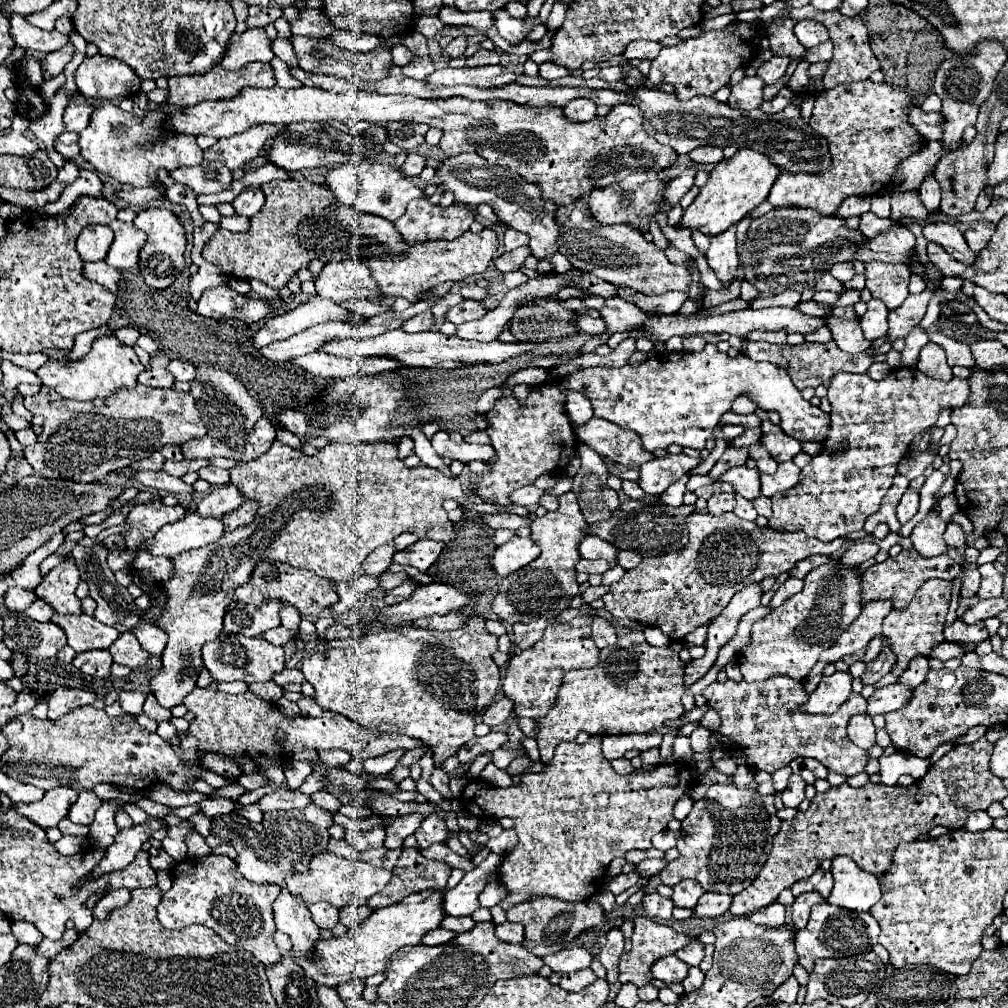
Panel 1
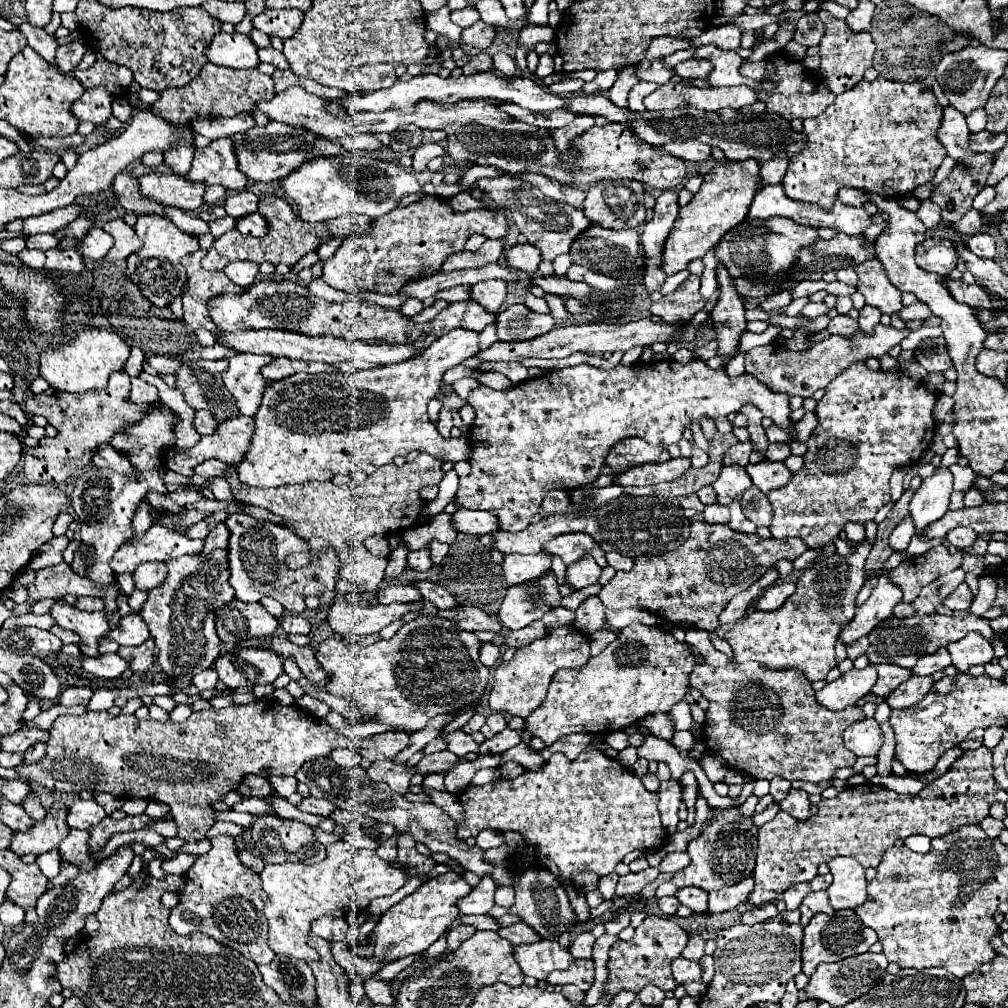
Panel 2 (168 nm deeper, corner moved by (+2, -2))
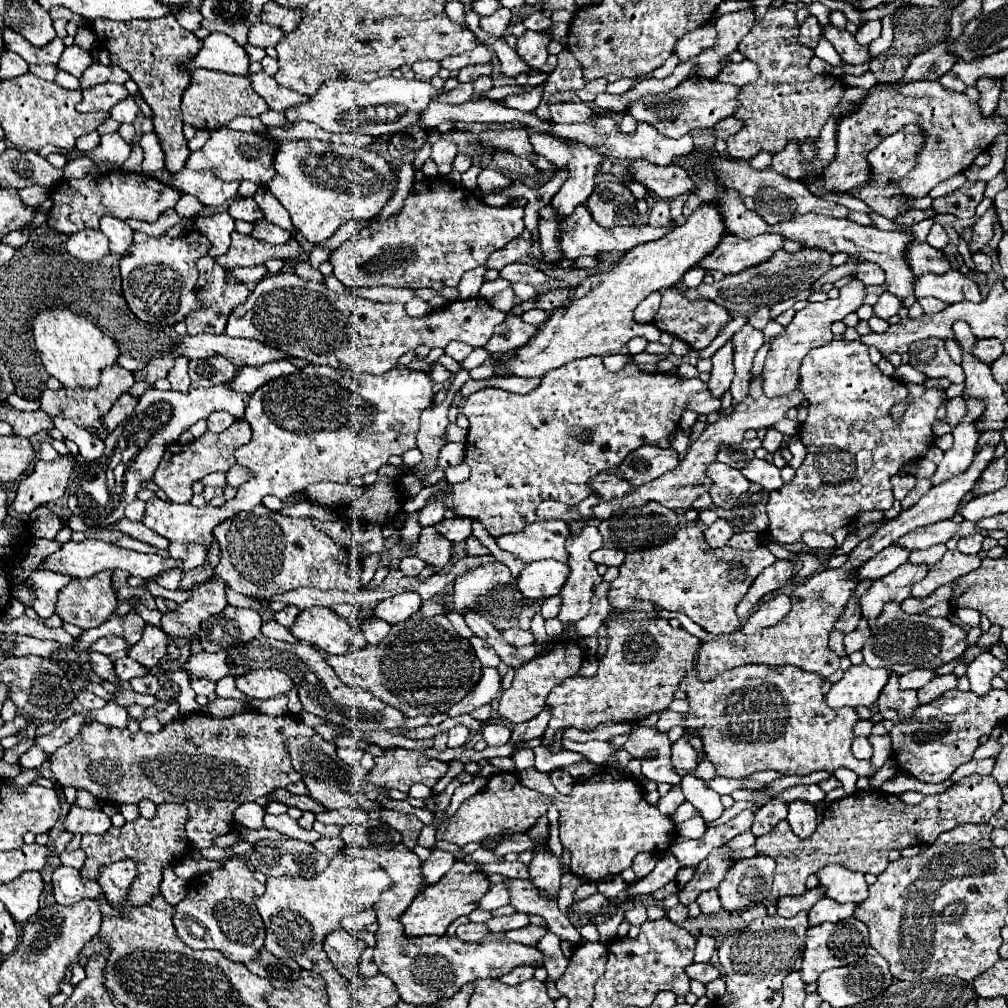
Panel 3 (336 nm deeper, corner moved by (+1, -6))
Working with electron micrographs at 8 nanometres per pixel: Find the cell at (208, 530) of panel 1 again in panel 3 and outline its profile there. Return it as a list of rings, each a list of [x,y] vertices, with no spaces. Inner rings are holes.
[[[88,538],[84,542],[70,540],[66,544],[62,544],[60,550],[46,556],[40,564],[40,568],[46,568],[46,570],[58,572],[58,574],[66,574],[72,578],[88,578],[88,576],[94,576],[102,570],[126,570],[126,572],[130,572],[130,576],[140,576],[146,580],[152,580],[160,572],[166,572],[174,566],[178,566],[178,562],[174,562],[174,558],[162,558],[158,554],[138,554],[138,552],[120,548],[120,546],[104,542],[104,540],[94,540],[94,538]]]

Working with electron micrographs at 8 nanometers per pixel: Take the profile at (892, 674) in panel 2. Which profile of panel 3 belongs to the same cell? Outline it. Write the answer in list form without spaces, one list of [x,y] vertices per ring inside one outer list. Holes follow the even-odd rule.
[[[890,676],[878,698],[878,712],[884,720],[892,724],[906,722],[914,716],[914,710],[920,706],[916,690],[898,690],[898,676]]]

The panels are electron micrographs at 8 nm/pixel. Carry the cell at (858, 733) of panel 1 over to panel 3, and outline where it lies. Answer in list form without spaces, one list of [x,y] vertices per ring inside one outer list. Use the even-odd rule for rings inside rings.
[[[854,738],[852,752],[858,760],[870,760],[872,758],[872,746],[870,746],[868,738]]]

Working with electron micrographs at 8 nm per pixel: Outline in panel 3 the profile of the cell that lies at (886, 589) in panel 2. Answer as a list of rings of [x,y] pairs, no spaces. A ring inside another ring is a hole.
[[[906,562],[898,570],[890,572],[882,582],[874,582],[870,590],[862,596],[860,608],[866,620],[874,620],[886,602],[904,602],[910,596],[910,588],[914,582],[922,580],[930,570],[928,564],[912,564]]]

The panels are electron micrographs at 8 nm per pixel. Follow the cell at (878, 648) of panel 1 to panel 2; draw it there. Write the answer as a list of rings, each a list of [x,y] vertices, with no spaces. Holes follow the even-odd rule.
[[[971,612],[967,614],[955,614],[955,616],[941,616],[935,614],[933,618],[925,618],[925,622],[917,622],[917,618],[909,618],[909,620],[899,620],[899,618],[887,618],[885,622],[881,622],[871,634],[869,634],[869,650],[867,650],[867,658],[871,664],[895,664],[901,666],[905,664],[903,656],[917,656],[917,654],[931,654],[943,646],[947,646],[949,642],[957,642],[963,636],[967,636],[969,632],[979,632],[983,634],[987,640],[993,638],[993,630],[989,626],[991,620],[975,616]]]

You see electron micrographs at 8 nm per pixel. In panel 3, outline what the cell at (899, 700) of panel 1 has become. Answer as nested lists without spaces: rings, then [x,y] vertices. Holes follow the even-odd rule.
[[[954,674],[936,676],[936,678],[932,678],[922,690],[918,690],[918,700],[920,700],[922,704],[928,704],[928,702],[940,698],[946,690],[952,690],[952,688],[956,688],[956,686],[958,686],[958,676],[954,676]]]

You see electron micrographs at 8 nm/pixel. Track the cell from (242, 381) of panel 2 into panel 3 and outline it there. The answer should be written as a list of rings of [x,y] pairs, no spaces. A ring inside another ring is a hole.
[[[228,384],[214,388],[190,388],[186,394],[174,390],[146,390],[134,408],[134,414],[130,414],[130,418],[126,418],[126,422],[122,422],[122,426],[104,440],[104,454],[72,472],[68,508],[72,514],[78,514],[88,528],[106,528],[110,522],[118,522],[118,518],[124,516],[126,504],[136,500],[138,490],[144,488],[142,482],[154,476],[166,448],[178,442],[184,430],[200,418],[208,418],[208,414],[216,410],[226,410],[234,418],[242,418],[248,400],[250,394],[238,394],[230,390]]]

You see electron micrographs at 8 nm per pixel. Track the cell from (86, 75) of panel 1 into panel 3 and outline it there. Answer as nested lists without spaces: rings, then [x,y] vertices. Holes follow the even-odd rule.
[[[94,62],[80,78],[82,88],[92,88],[96,84],[104,84],[104,82],[118,82],[124,84],[126,80],[130,80],[130,76],[120,68],[120,66],[102,66],[100,62]]]

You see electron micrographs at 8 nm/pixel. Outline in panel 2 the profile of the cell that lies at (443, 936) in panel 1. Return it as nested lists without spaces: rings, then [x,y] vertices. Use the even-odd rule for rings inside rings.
[[[457,926],[453,930],[447,932],[447,950],[457,950],[461,946],[461,942],[465,942],[467,938],[471,938],[475,930],[471,926]]]

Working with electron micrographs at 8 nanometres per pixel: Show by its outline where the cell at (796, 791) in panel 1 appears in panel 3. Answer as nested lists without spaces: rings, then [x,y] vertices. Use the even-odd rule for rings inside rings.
[[[796,800],[790,804],[788,822],[798,838],[810,838],[816,830],[816,810],[810,802]]]

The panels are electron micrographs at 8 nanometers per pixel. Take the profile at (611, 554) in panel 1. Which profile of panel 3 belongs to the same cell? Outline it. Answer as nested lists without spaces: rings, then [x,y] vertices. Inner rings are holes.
[[[542,520],[526,526],[518,534],[504,534],[496,538],[496,544],[522,558],[524,562],[536,562],[536,560],[558,560],[566,562],[566,538],[570,536],[570,530],[566,522],[562,520]]]

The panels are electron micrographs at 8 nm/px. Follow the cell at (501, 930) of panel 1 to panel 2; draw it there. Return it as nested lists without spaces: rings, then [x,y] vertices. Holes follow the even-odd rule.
[[[517,922],[517,924],[511,924],[511,926],[507,926],[507,928],[499,928],[497,934],[503,936],[503,938],[507,938],[513,946],[531,944],[531,942],[541,940],[541,938],[537,938],[537,934],[535,934],[525,922]]]

